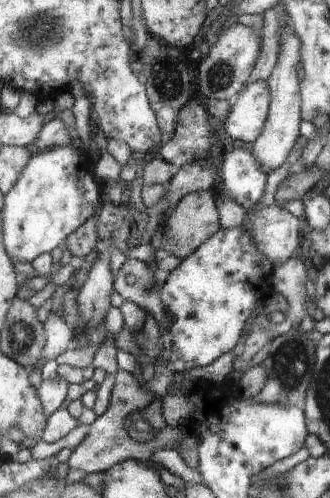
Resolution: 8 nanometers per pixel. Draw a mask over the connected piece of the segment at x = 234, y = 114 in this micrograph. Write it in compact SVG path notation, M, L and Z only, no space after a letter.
M268 81L248 84L231 101L231 108L224 120L224 128L234 141L254 142L262 134L269 116L272 93Z

